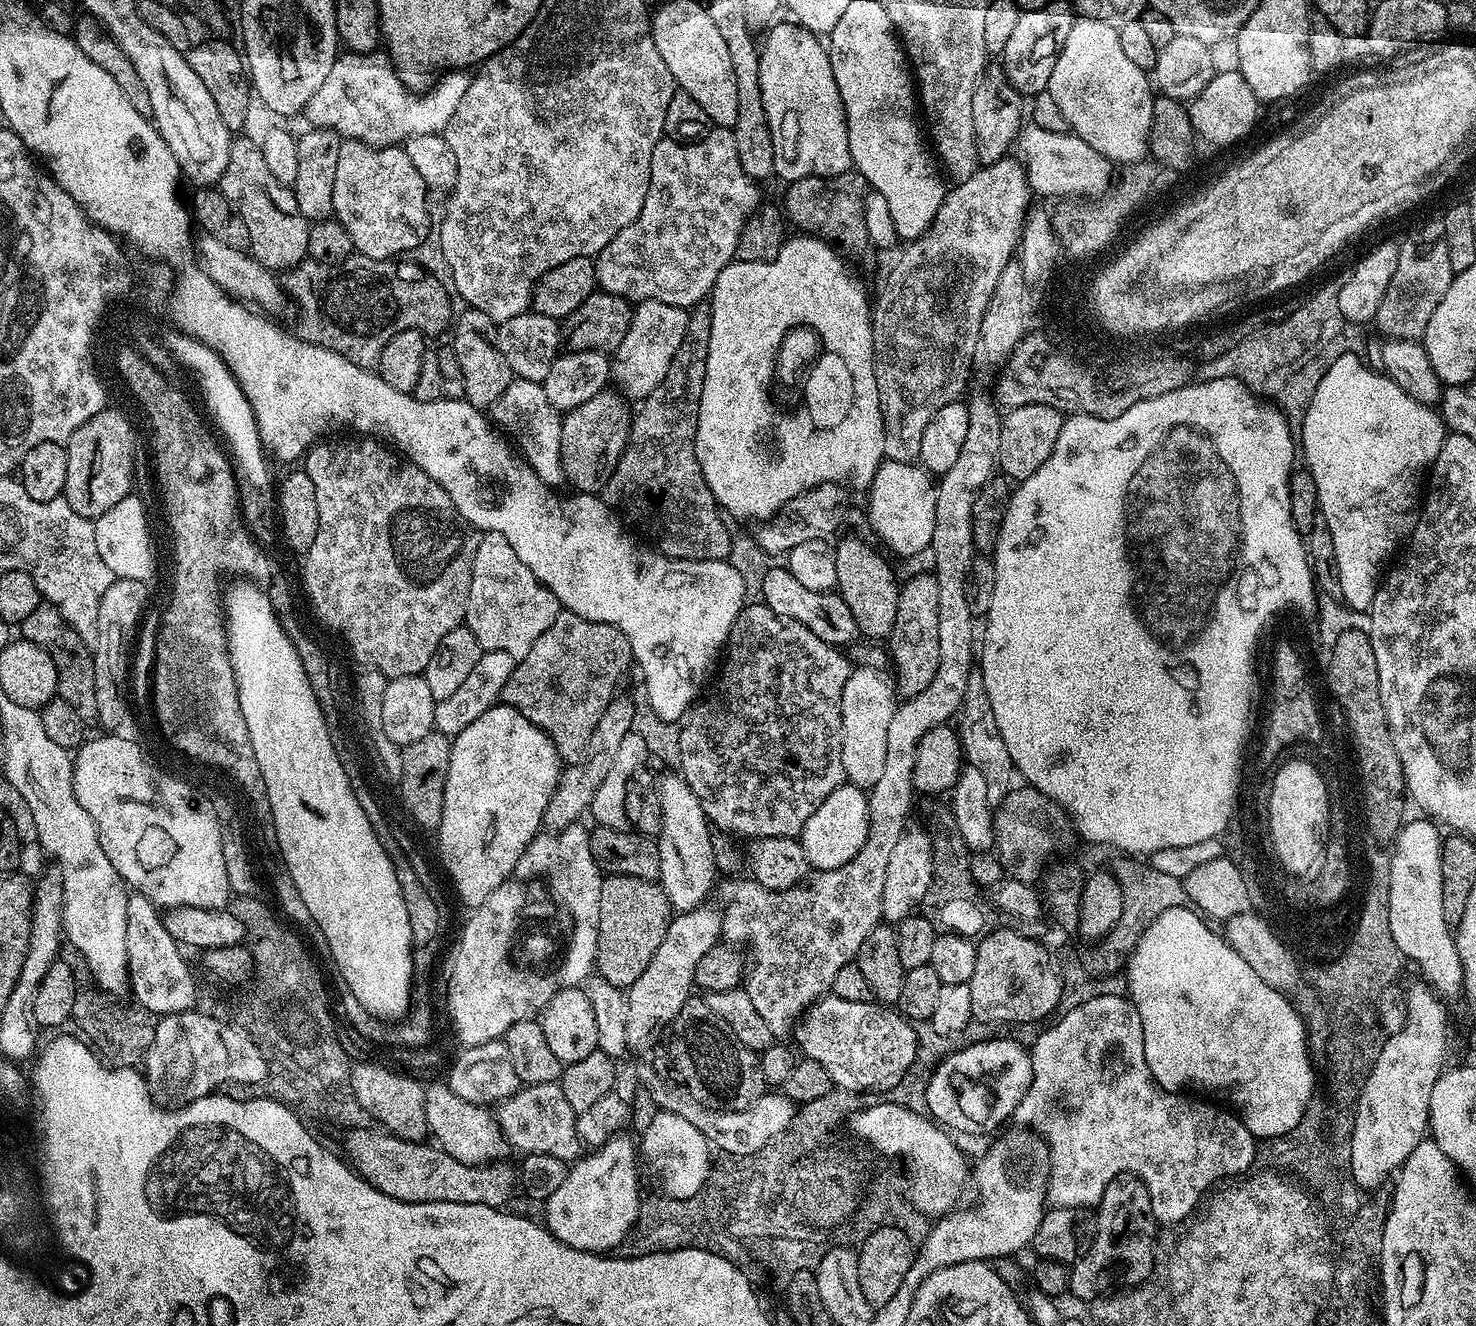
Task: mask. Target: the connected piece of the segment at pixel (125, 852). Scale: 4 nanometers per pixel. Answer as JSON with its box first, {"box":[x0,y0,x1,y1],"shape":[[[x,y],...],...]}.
{"box":[72,734,225,910],"shape":[[[119,734],[100,735],[104,736],[85,739],[75,749],[72,777],[78,803],[90,818],[94,818],[98,842],[102,842],[102,850],[106,850],[106,858],[110,858],[114,870],[118,870],[129,889],[145,896],[160,910],[221,904],[225,898],[224,864],[221,864],[216,822],[208,804],[193,796],[184,785],[160,776],[157,765],[144,757],[135,739]]]}

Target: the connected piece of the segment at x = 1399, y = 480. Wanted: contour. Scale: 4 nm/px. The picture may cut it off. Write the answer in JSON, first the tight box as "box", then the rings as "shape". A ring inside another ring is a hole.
{"box":[1298,359,1446,613],"shape":[[[1355,359],[1348,365],[1348,368],[1328,373],[1328,379],[1323,381],[1320,390],[1316,392],[1311,409],[1305,414],[1298,431],[1299,443],[1307,446],[1308,460],[1312,460],[1312,472],[1316,472],[1314,486],[1318,490],[1319,515],[1326,518],[1326,526],[1330,526],[1330,534],[1334,538],[1334,558],[1338,558],[1338,578],[1342,582],[1342,600],[1354,611],[1362,613],[1367,613],[1371,609],[1376,589],[1389,567],[1388,559],[1392,555],[1395,557],[1401,551],[1402,545],[1416,529],[1417,517],[1414,513],[1417,511],[1418,501],[1422,496],[1422,485],[1425,483],[1426,473],[1438,458],[1438,450],[1442,450],[1442,442],[1446,435],[1444,417],[1435,407],[1410,398],[1410,394],[1406,394],[1406,390],[1402,390],[1398,382],[1391,380],[1383,371],[1375,372],[1374,369],[1367,368],[1367,366],[1365,361]]]}

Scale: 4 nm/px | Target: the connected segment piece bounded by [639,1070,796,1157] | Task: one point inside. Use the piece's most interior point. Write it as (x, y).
(738, 1132)

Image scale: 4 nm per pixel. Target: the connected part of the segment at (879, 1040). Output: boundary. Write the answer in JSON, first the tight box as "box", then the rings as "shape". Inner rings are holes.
{"box":[795,994,917,1093],"shape":[[[831,994],[822,996],[806,1009],[795,1025],[795,1032],[795,1047],[807,1059],[818,1062],[837,1089],[887,1093],[914,1068],[917,1029],[899,1011],[876,1002],[846,1002],[846,998]]]}

